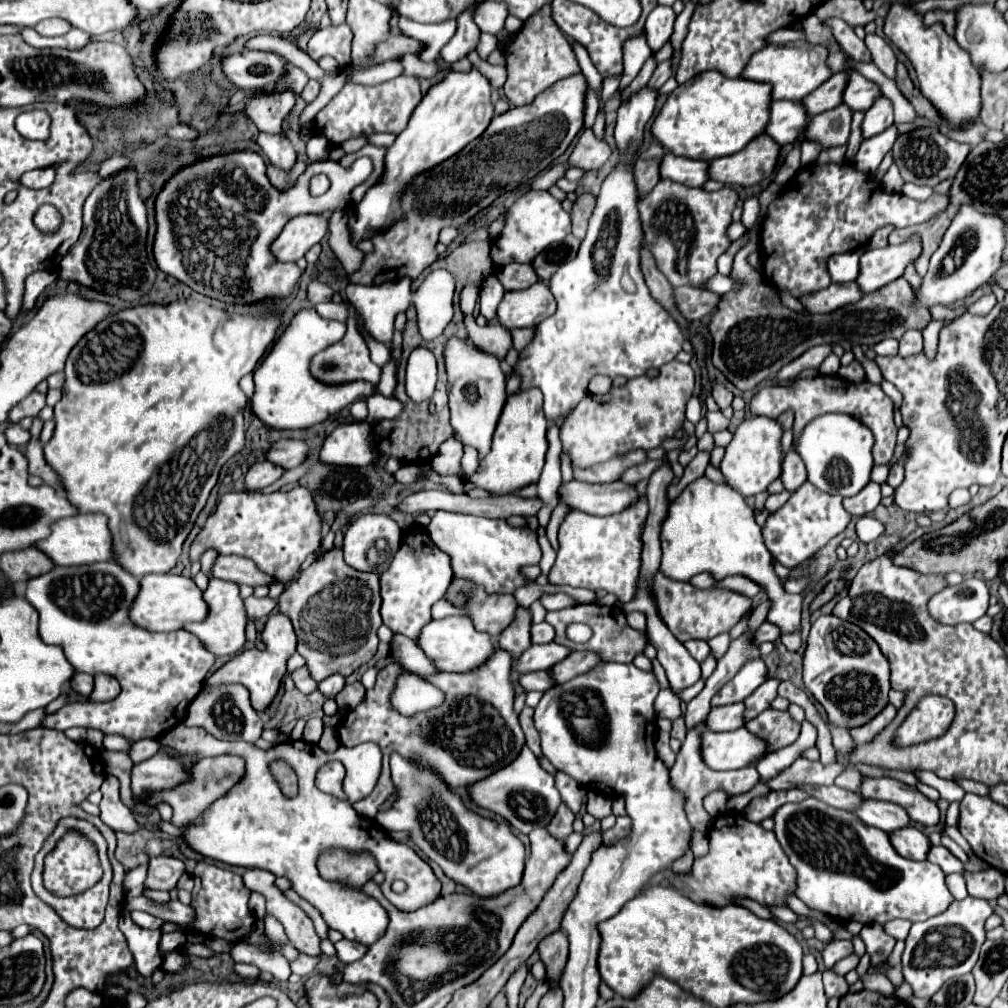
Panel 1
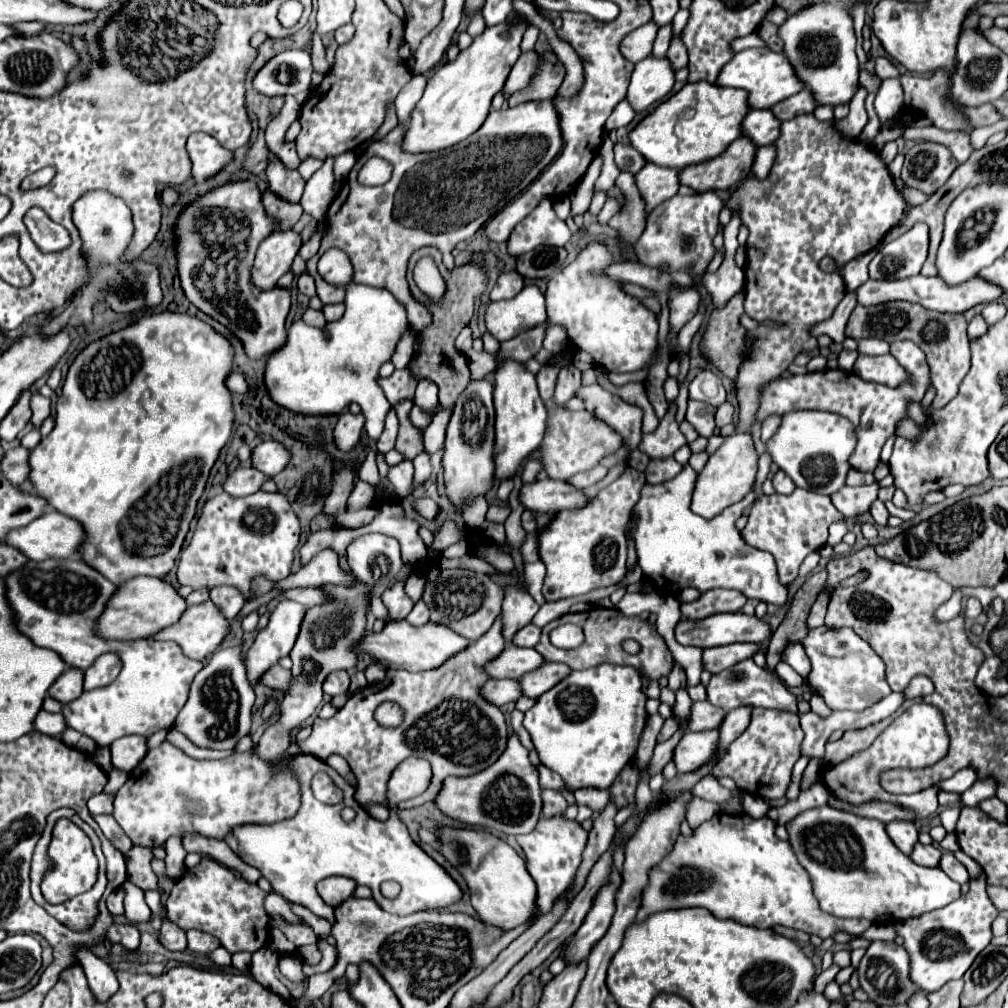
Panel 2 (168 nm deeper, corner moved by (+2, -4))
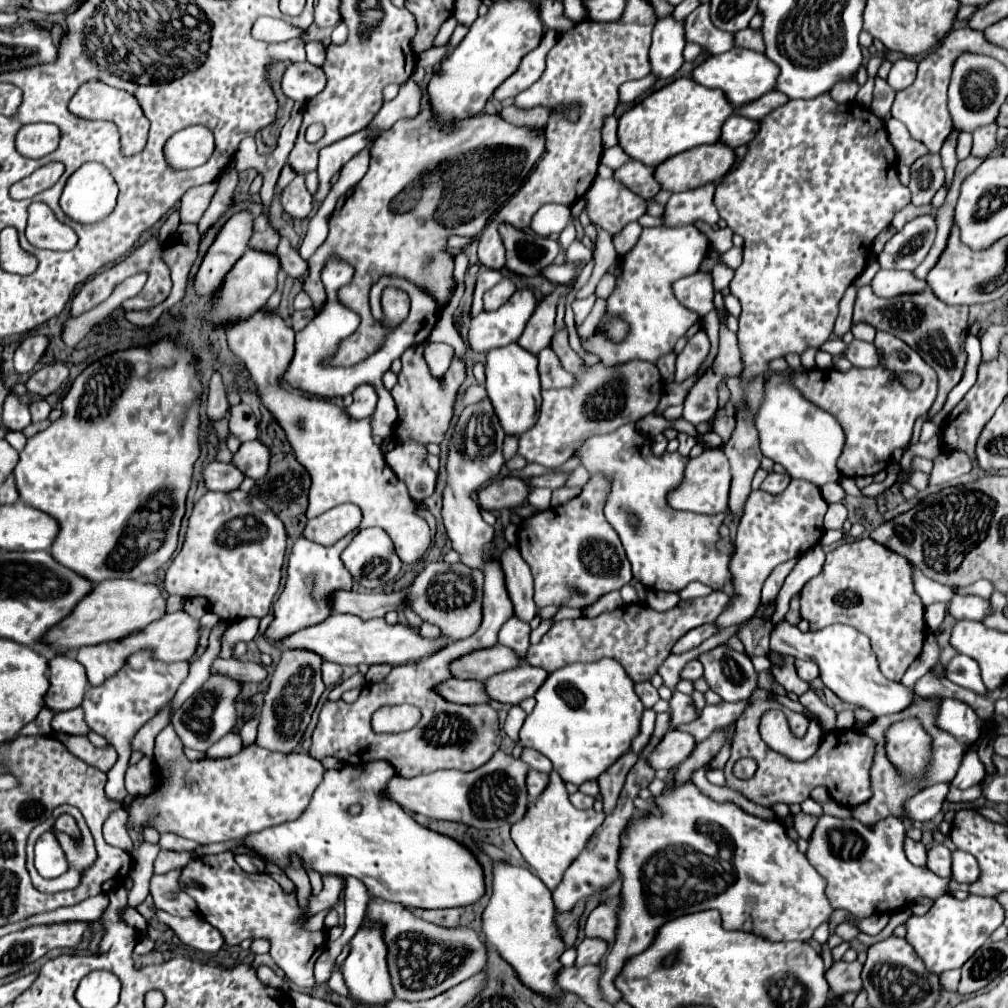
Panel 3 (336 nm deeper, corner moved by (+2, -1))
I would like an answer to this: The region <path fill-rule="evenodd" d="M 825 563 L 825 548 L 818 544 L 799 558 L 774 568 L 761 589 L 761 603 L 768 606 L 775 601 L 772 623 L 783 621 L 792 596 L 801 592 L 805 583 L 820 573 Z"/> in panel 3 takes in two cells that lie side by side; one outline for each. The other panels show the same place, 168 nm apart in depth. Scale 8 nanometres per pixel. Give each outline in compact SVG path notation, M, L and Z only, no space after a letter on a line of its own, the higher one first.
M821 544L797 558L796 565L790 571L790 574L786 576L784 584L776 596L776 612L771 617L772 623L784 620L792 596L797 592L801 592L805 583L820 573L824 563L825 548Z
M794 559L778 565L778 568L774 568L774 571L766 579L763 589L761 589L761 603L768 606L771 602L775 601L786 576L790 574L796 563L797 559Z

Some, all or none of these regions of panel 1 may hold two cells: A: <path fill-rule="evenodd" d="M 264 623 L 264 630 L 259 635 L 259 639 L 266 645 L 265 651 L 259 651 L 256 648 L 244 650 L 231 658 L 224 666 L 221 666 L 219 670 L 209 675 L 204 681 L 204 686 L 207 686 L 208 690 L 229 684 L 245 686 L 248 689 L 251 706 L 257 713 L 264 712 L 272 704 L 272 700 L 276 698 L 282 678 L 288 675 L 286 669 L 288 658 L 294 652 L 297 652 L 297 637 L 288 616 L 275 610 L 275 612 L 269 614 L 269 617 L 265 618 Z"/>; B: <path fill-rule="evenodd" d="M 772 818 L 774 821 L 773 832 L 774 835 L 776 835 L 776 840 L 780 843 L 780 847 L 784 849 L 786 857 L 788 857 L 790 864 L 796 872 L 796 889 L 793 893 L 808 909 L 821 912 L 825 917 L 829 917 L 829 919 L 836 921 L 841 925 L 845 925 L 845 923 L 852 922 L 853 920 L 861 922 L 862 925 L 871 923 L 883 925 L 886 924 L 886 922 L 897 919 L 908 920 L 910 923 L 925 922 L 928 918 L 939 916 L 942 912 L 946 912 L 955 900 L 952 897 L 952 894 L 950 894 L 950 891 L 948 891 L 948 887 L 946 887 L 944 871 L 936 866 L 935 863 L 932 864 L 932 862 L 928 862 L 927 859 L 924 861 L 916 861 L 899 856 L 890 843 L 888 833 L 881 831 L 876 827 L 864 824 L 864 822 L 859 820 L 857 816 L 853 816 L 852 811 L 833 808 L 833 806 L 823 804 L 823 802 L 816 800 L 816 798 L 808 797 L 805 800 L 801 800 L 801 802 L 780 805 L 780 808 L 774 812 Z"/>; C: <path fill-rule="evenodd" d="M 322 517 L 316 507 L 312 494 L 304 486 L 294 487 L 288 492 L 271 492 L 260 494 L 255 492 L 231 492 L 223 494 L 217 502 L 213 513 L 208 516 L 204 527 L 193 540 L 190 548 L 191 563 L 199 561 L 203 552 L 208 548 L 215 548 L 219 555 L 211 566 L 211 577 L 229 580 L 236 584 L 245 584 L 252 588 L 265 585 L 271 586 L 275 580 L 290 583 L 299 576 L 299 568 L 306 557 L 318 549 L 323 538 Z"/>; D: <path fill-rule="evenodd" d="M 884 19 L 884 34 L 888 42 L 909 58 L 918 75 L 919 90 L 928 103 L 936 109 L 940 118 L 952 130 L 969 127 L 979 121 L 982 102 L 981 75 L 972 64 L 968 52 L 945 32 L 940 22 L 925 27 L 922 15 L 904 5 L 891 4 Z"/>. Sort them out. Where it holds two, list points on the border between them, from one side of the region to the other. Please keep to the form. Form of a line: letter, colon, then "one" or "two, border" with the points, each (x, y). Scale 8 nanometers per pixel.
A: one
B: one
C: two, border (219, 555), (235, 554), (248, 557), (260, 569), (275, 579)
D: one

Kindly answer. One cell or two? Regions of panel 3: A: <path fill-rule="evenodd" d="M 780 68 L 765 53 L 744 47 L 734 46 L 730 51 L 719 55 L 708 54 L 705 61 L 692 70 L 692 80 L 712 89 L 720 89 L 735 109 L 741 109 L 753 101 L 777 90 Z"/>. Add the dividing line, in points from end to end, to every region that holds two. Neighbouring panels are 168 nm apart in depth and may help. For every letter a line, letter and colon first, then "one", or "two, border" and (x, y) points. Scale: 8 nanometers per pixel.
A: one

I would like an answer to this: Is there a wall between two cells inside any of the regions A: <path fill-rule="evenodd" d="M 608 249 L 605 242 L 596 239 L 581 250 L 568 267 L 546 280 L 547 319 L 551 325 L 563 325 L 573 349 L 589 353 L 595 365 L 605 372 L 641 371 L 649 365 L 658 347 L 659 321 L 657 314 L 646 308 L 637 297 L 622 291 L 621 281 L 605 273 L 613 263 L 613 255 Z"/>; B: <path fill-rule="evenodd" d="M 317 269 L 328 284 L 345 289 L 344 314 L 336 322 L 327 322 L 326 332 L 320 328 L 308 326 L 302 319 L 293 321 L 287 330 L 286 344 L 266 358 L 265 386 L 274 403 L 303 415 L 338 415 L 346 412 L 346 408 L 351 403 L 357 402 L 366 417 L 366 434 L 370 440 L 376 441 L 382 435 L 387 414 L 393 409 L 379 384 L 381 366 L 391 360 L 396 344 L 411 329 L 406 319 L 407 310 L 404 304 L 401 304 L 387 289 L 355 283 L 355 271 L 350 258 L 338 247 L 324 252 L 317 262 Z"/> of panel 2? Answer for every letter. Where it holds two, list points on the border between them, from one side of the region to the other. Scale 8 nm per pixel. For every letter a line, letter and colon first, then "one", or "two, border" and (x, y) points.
A: one
B: one

